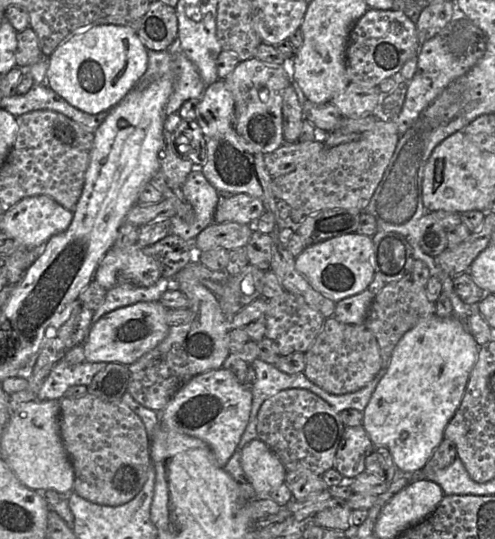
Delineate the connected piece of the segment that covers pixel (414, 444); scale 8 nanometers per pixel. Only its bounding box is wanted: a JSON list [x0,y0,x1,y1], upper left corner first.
[362,314,479,474]

